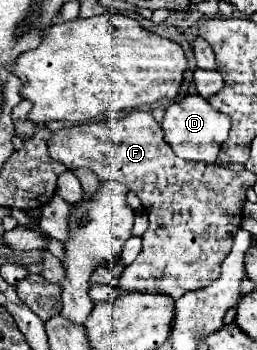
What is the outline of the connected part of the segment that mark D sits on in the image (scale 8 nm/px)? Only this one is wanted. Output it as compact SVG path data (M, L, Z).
M198 94L186 96L176 104L170 104L166 108L164 120L162 120L162 130L166 134L166 142L174 150L176 156L186 158L186 160L202 160L208 164L214 164L220 152L220 146L226 142L228 132L230 132L230 118L226 114L220 114L214 110L208 100L200 98Z

